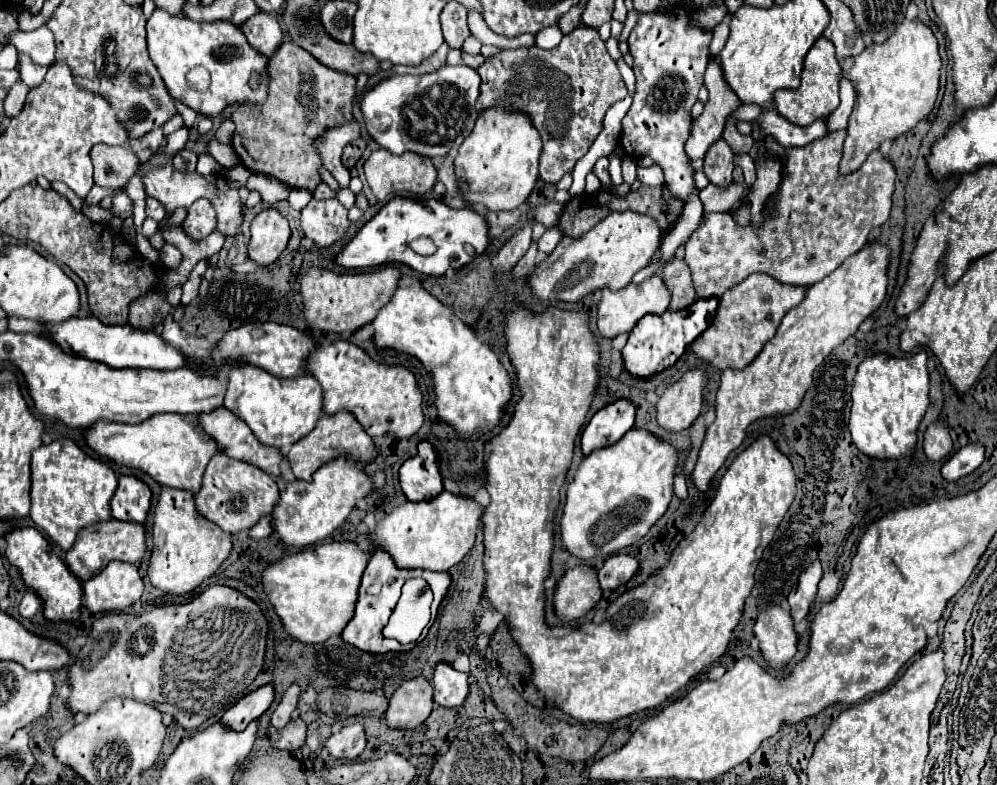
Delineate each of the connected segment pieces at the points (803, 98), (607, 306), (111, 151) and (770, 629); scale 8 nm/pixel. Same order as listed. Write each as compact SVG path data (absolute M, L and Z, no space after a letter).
M818 38L816 44L806 54L800 88L798 90L778 90L774 94L778 114L798 126L810 126L814 120L826 118L828 114L832 114L836 106L840 104L840 98L838 98L838 84L842 78L840 72L842 70L840 70L840 62L836 60L834 46L826 38Z
M652 276L650 280L634 286L626 286L622 290L608 290L604 288L602 290L602 298L598 302L598 318L596 318L596 324L598 324L598 330L600 330L600 336L602 338L614 338L618 334L624 334L624 332L630 332L636 322L646 316L646 314L662 314L666 312L670 304L670 294L666 290L666 286L662 284L662 278L660 276Z
M96 144L90 152L94 164L94 184L102 188L124 188L140 162L130 146Z
M768 606L766 610L760 610L754 624L754 634L760 642L764 660L778 672L796 654L798 636L790 612L782 606Z

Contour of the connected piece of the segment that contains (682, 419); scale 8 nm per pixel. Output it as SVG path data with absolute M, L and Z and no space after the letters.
M690 370L680 382L668 386L656 404L658 424L672 432L690 428L702 410L704 384L706 374L702 370Z

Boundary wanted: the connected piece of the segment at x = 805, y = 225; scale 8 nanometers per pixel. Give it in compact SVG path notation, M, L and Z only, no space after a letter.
M838 130L828 134L826 138L820 138L818 142L812 142L810 146L786 150L786 178L782 178L780 190L776 192L776 212L772 218L764 218L762 228L738 228L730 212L704 214L706 222L686 242L684 256L686 264L692 270L694 290L698 298L720 298L726 290L754 272L764 272L784 284L812 286L832 274L848 256L856 254L866 244L870 230L882 226L888 220L896 178L894 166L880 152L872 152L856 172L848 176L838 174L844 138L846 132Z

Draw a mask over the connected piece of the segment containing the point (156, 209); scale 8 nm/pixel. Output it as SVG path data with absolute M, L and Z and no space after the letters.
M148 198L146 200L146 214L147 217L154 219L156 222L160 222L166 216L166 210L158 200Z

